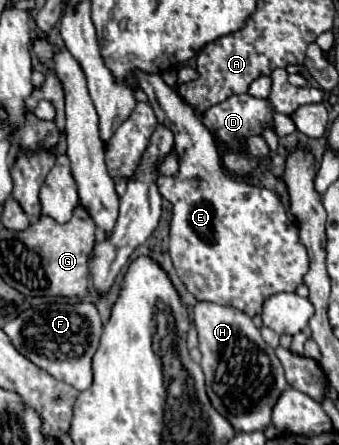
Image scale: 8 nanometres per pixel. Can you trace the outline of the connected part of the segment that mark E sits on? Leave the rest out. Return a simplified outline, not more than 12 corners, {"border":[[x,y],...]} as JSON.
{"border":[[136,72],[180,168],[170,256],[196,300],[250,318],[296,292],[306,248],[280,196],[222,172],[214,136]]}

